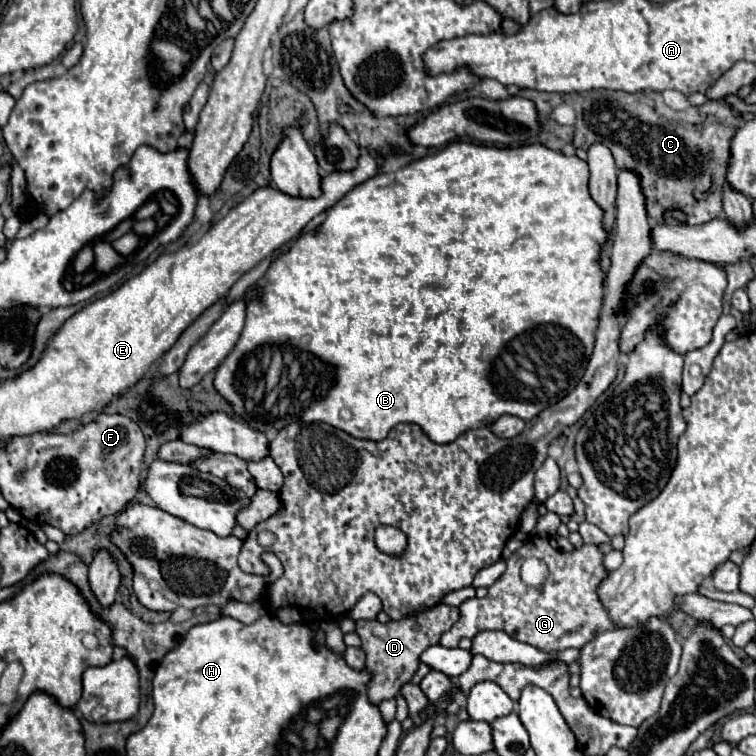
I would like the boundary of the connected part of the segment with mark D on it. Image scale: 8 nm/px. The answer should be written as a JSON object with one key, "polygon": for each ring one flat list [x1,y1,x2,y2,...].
{"polygon":[[436,604,434,608,414,616,402,618,398,622,378,622,378,620,358,620,356,634,362,638,362,650,366,652,364,670,372,676,368,682,368,700,378,706,386,698,394,698,404,682,410,682,418,670,420,654,440,642,440,636,450,630,458,620,458,608,448,604]]}

